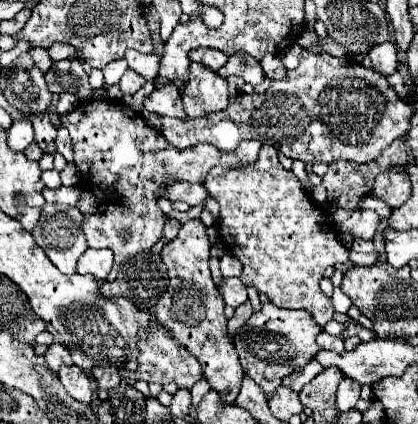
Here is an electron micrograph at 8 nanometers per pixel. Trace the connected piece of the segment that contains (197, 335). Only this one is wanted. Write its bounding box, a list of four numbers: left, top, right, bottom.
[155,219,245,405]

